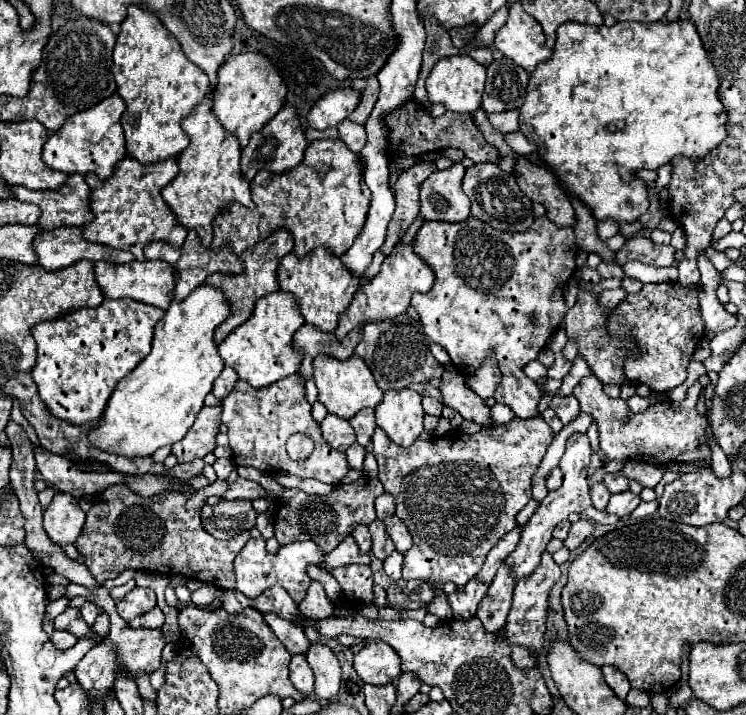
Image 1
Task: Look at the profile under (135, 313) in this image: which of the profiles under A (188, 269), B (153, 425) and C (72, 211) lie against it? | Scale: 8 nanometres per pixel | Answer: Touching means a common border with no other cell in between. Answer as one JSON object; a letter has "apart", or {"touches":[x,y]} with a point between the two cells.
{"A":"apart","B":{"touches":[137,365]},"C":"apart"}

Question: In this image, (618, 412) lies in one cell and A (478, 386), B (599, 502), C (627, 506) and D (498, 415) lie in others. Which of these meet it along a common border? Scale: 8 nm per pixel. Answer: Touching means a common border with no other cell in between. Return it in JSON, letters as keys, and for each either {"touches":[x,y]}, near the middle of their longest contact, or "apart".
{"A":"apart","B":"apart","C":"apart","D":"apart"}

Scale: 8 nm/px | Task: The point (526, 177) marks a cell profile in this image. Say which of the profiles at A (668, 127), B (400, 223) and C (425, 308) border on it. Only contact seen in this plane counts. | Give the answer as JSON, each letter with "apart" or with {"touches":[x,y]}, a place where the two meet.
{"A":{"touches":[557,179]},"B":"apart","C":{"touches":[556,224]}}

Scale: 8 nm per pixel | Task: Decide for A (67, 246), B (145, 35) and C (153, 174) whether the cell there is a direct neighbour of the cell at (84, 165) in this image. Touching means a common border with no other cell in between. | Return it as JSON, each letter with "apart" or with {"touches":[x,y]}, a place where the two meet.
{"A":"apart","B":{"touches":[120,122]},"C":{"touches":[113,170]}}

